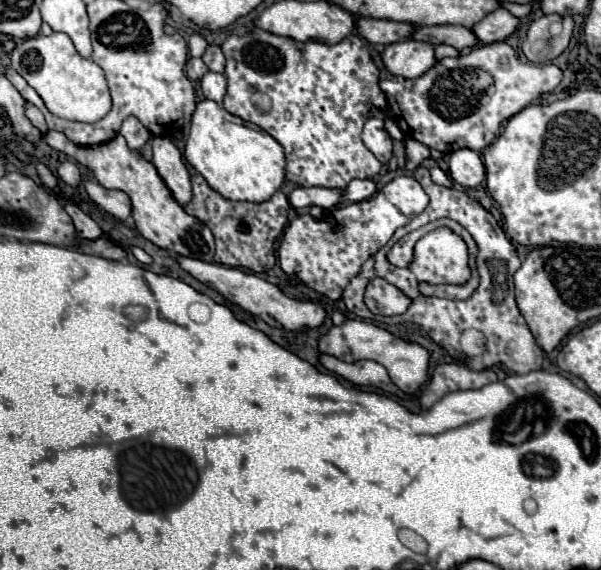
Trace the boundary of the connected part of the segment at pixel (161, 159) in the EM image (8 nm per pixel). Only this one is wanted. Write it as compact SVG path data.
M169 137L153 139L153 159L151 163L157 167L159 175L171 189L173 197L179 205L185 205L191 199L191 177L183 163L181 151Z

